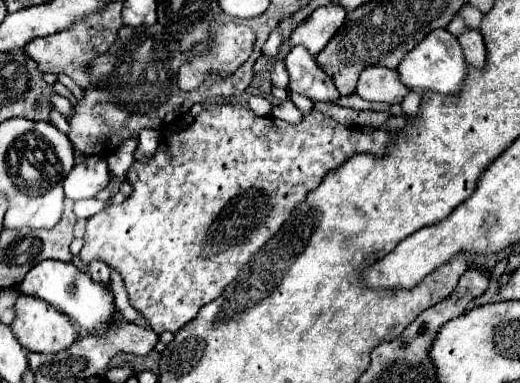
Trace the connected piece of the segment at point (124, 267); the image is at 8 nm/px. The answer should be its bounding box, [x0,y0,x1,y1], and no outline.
[79,104,393,334]

